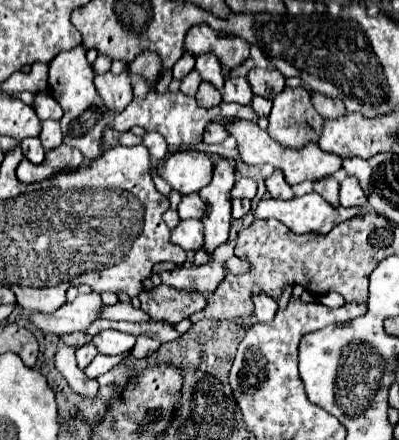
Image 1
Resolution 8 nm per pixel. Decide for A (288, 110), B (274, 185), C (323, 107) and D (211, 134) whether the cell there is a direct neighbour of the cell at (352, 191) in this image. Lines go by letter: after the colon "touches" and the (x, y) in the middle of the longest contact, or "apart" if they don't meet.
A: apart
B: apart
C: apart
D: apart

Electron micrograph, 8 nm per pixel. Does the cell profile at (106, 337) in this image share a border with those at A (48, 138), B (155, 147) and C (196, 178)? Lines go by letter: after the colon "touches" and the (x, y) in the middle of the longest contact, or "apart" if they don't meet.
A: apart
B: apart
C: apart

